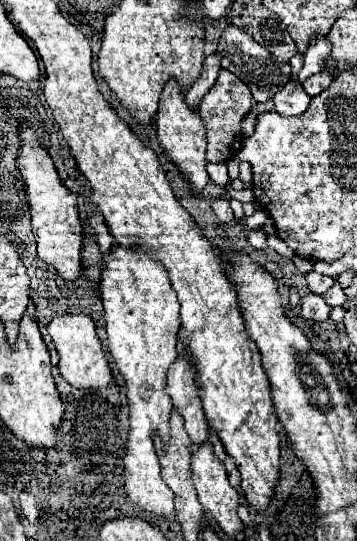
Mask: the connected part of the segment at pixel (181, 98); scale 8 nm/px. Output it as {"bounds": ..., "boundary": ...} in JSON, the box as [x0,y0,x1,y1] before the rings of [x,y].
{"bounds":[157,78,209,192],"boundary":[[[171,78],[161,94],[159,100],[159,110],[157,110],[157,134],[159,134],[159,142],[163,146],[163,150],[171,156],[171,160],[179,166],[179,170],[183,172],[183,176],[187,176],[187,180],[193,184],[195,192],[201,192],[205,188],[205,184],[209,182],[209,174],[205,170],[207,160],[205,160],[205,150],[207,150],[207,142],[205,142],[205,122],[199,116],[199,110],[191,108],[185,102],[185,94],[181,90],[181,86],[177,84],[175,78]]]}

